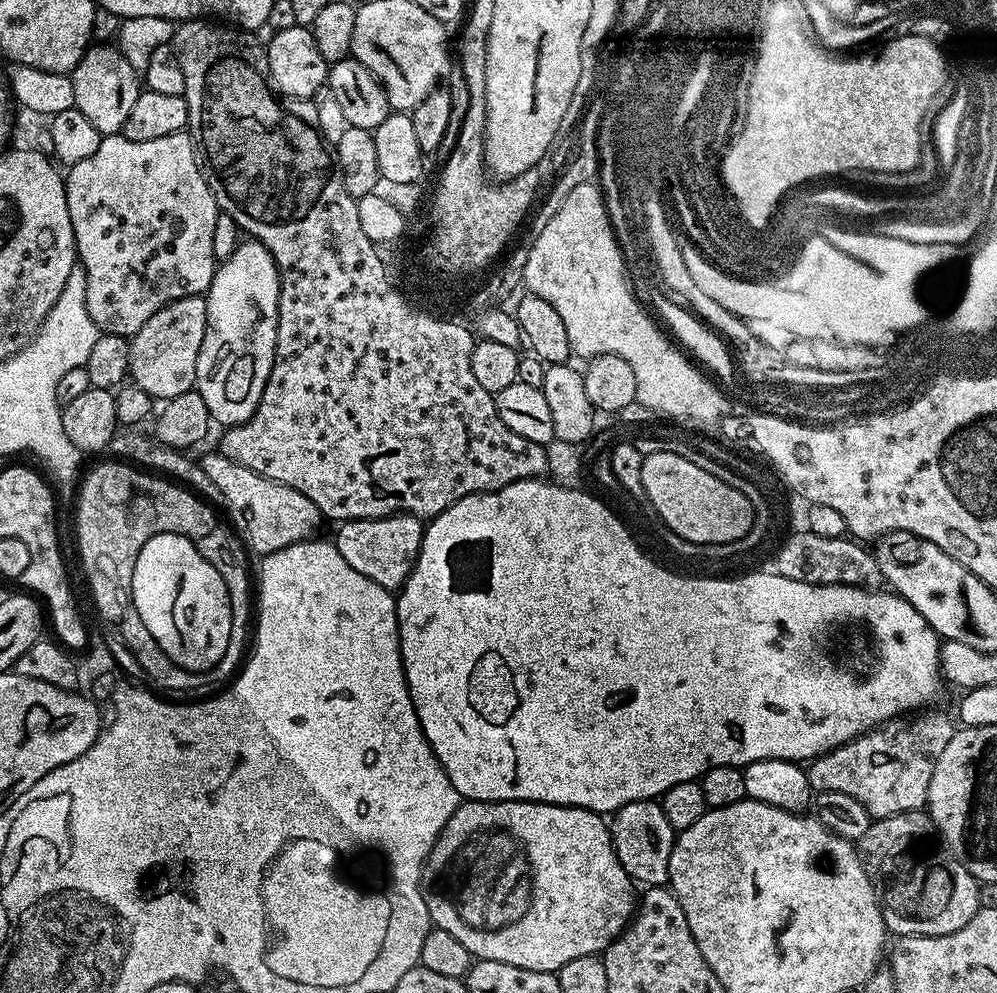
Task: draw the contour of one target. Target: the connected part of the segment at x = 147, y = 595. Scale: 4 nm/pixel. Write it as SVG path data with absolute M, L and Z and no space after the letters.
M158 534L150 538L146 546L142 546L142 554L138 554L138 562L134 566L132 601L138 610L138 618L146 622L146 630L150 630L154 642L162 646L162 650L179 668L207 673L215 669L217 662L226 654L226 646L234 634L232 599L228 597L222 574L218 574L218 570L214 570L214 566L202 558L197 541L189 536Z

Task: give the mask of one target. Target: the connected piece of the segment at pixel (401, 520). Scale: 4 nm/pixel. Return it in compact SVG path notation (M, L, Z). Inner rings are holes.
M397 514L373 520L346 520L337 528L340 529L334 535L334 543L338 554L342 554L358 574L366 574L366 578L389 590L404 587L416 564L424 537L425 525L417 516Z

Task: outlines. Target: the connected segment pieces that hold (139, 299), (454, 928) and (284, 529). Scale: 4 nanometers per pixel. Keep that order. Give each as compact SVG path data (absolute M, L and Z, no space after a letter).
M187 131L175 132L166 138L154 138L150 142L127 140L123 134L105 135L98 150L94 150L90 158L85 158L67 169L65 194L66 202L69 203L70 222L74 226L76 258L86 274L86 310L90 318L94 318L94 322L100 327L101 333L131 338L138 330L142 330L146 318L158 314L158 310L162 310L170 302L187 296L204 296L207 293L218 267L214 254L214 222L218 209L208 181L200 171L200 162L191 135Z
M464 800L458 810L454 810L450 822L444 824L442 834L438 842L434 842L418 879L426 910L435 927L446 930L446 934L462 942L462 946L466 946L466 950L476 960L506 962L510 966L522 966L522 970L559 973L560 968L573 958L603 953L628 927L638 907L637 889L632 877L626 874L622 862L618 862L618 854L612 845L612 833L605 817L599 812L591 812L589 808L568 808L565 804L534 804L531 800Z
M218 450L199 457L198 463L202 470L206 470L206 478L218 486L220 500L228 507L228 516L232 519L231 527L246 537L247 547L253 553L260 552L259 555L265 557L286 546L313 539L319 533L316 531L320 528L322 517L318 506L314 506L306 494L262 474L254 474L254 470L246 470L246 466L226 458Z

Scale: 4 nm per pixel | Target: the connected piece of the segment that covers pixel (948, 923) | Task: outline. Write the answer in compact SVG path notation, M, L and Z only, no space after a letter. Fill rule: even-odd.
M924 810L873 819L870 830L866 830L866 834L858 842L864 869L867 870L876 897L880 900L884 924L889 933L897 937L954 934L962 930L962 926L966 926L966 922L970 922L970 918L974 918L974 914L981 909L981 885L976 877L971 876L963 862L957 860L951 852L935 852L935 843L937 844L932 818Z

